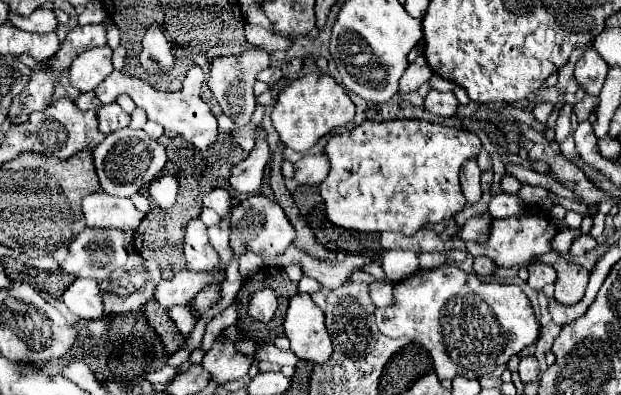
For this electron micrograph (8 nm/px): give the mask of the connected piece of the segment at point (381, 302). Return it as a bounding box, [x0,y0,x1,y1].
[371,280,395,308]

